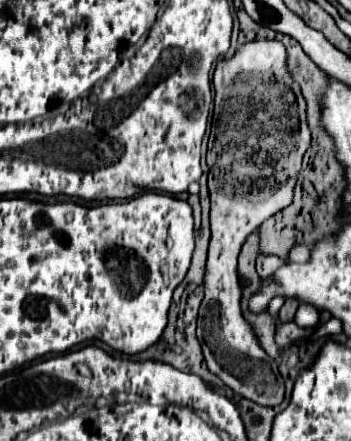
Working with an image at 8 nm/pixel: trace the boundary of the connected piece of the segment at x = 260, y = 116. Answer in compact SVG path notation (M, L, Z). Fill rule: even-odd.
M248 41L238 47L234 57L220 59L212 77L214 83L214 113L212 133L208 139L206 165L210 167L208 191L210 191L210 247L204 271L204 299L198 311L198 341L204 351L208 371L218 375L236 395L254 401L262 407L276 407L284 399L284 379L274 359L270 359L258 345L252 327L246 323L240 311L240 283L236 273L236 259L246 237L256 231L266 219L286 209L294 199L294 185L300 173L302 157L310 147L310 129L306 121L306 99L300 93L298 83L292 79L286 63L286 47L280 41ZM224 191L234 199L240 199L240 207L220 207L218 193Z

